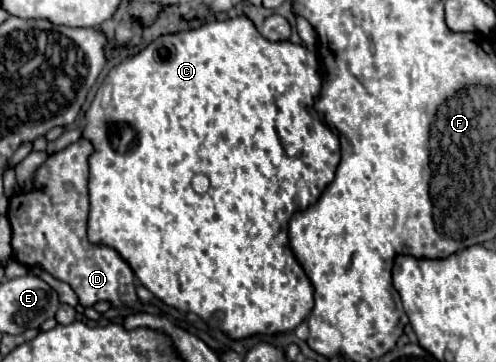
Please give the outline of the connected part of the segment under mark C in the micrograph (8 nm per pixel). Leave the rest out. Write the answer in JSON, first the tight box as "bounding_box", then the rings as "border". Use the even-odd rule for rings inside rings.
{"bounding_box":[83,17,339,339],"border":[[[233,17],[227,21],[209,21],[197,29],[161,35],[151,41],[145,49],[135,55],[125,57],[115,65],[103,83],[99,85],[91,107],[85,113],[83,137],[93,143],[93,153],[89,157],[89,214],[87,236],[95,245],[113,247],[119,257],[123,257],[133,269],[135,277],[165,305],[179,311],[197,313],[203,321],[213,327],[223,329],[231,339],[243,339],[251,335],[273,335],[295,329],[313,309],[313,285],[291,253],[289,239],[285,235],[289,219],[303,207],[313,205],[323,189],[333,181],[335,169],[339,165],[339,139],[337,135],[319,119],[313,109],[313,101],[321,89],[319,57],[303,45],[293,45],[291,41],[267,41],[255,31],[255,25],[247,17]],[[195,173],[205,173],[211,181],[211,189],[199,195],[191,187]]]}

